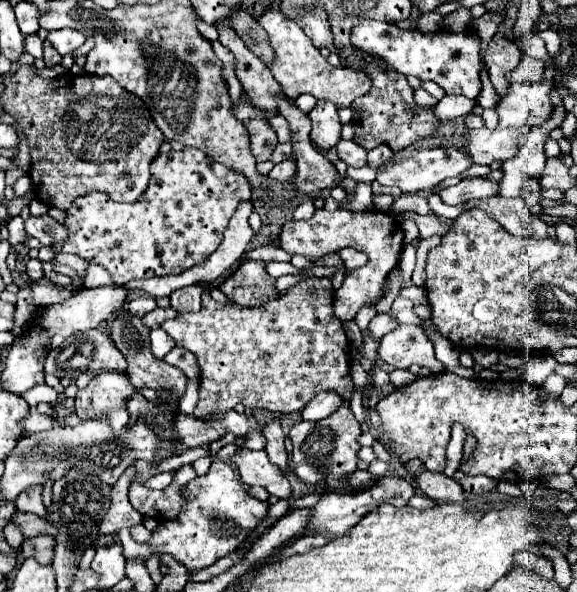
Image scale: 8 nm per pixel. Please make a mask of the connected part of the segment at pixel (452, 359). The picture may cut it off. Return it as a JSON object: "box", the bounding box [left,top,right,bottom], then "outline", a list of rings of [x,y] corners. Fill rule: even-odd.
{"box":[429,333,475,377],"outline":[[[431,333],[429,335],[431,343],[435,345],[435,355],[437,359],[445,365],[445,369],[449,373],[455,373],[459,377],[475,377],[475,371],[473,369],[467,369],[459,363],[459,351],[453,347],[453,343],[449,343],[449,339],[441,337],[439,333]]]}

